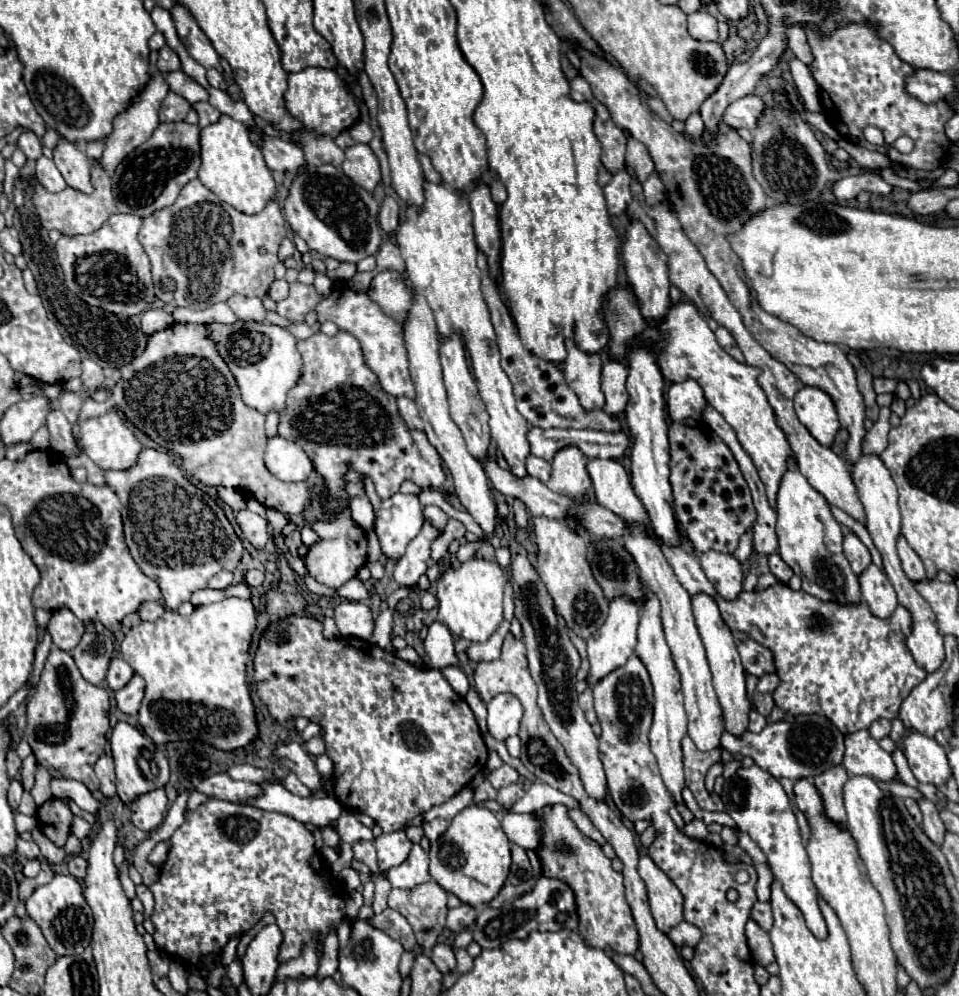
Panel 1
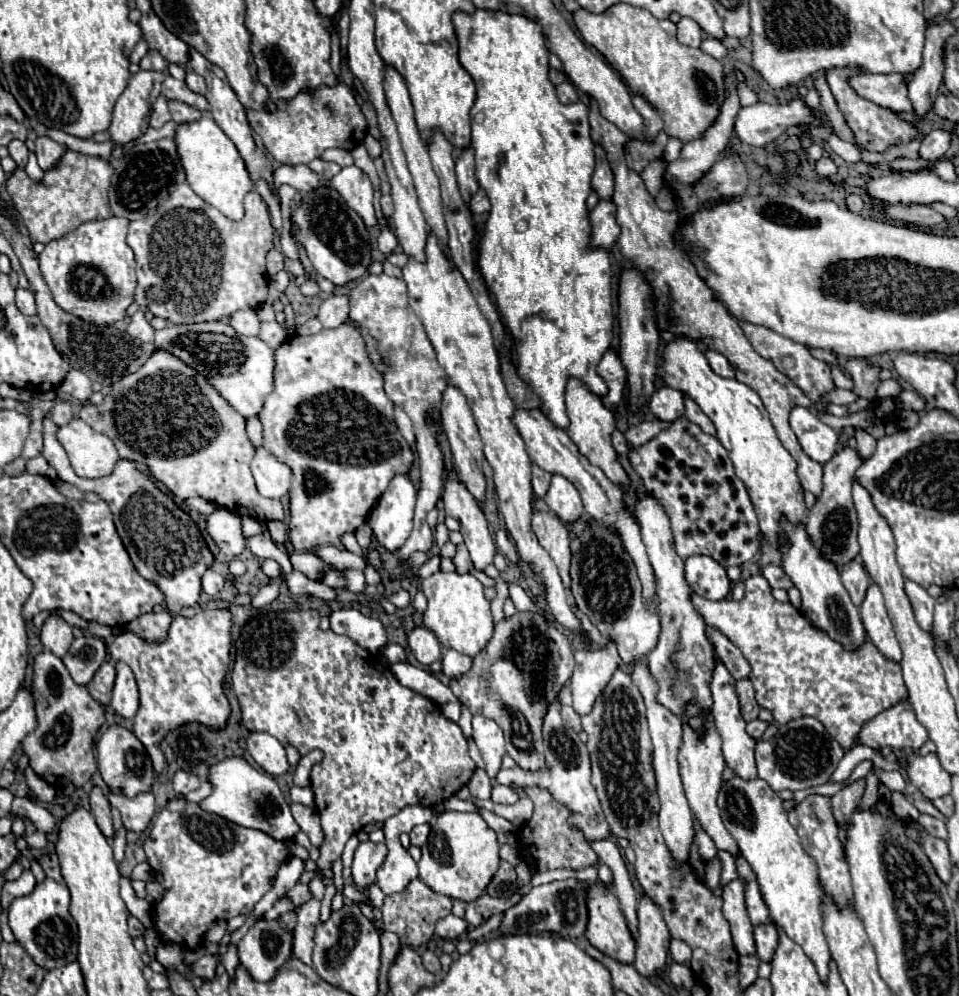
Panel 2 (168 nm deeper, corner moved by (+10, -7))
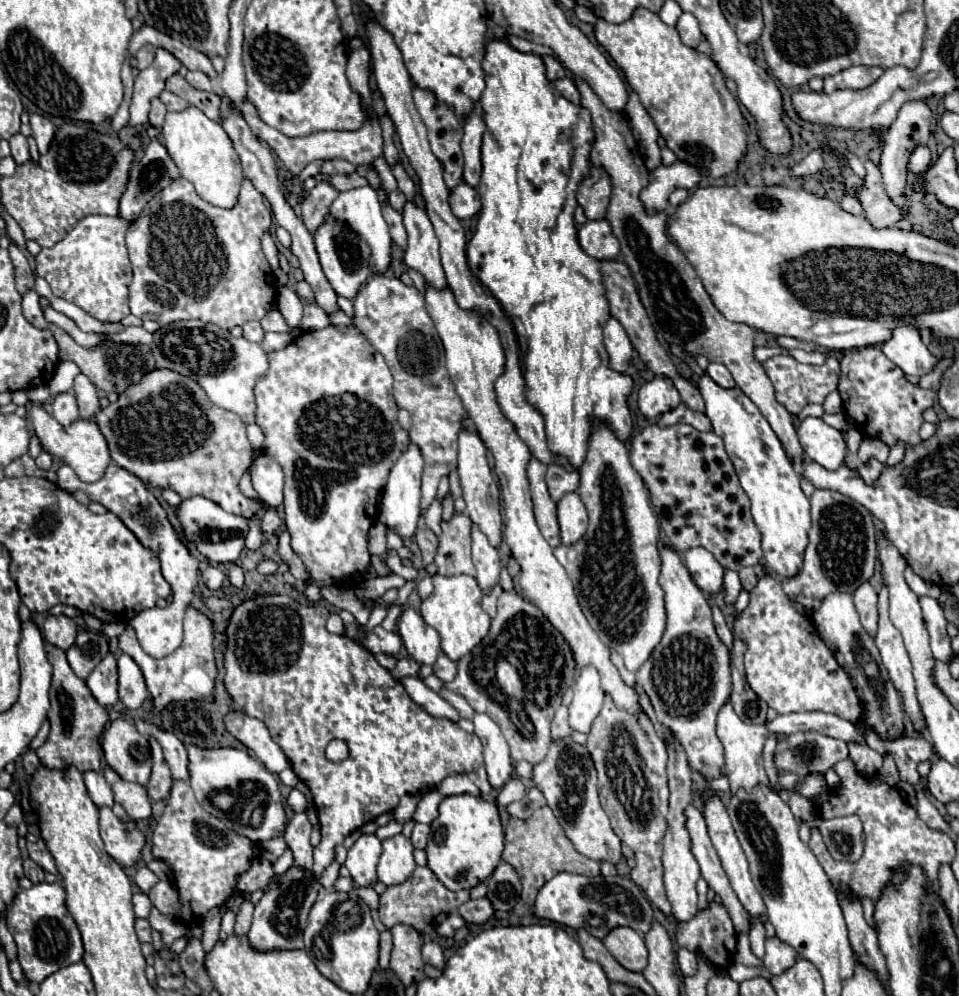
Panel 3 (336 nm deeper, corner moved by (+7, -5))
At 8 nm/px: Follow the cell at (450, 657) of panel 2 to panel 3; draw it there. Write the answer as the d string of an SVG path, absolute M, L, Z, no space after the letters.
M440 654L436 664L432 664L434 668L434 676L438 676L444 682L452 682L456 676L456 662L452 662L446 654Z

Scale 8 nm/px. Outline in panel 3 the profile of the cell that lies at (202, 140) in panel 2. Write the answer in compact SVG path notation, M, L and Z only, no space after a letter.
M188 106L182 112L168 112L162 126L162 140L180 174L192 182L202 200L220 208L232 208L236 204L244 176L232 140L218 122L212 122L196 106Z

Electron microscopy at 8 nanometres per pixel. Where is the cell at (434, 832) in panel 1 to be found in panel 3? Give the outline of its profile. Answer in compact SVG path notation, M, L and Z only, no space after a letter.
M414 824L414 832L412 832L412 838L410 838L414 848L426 848L428 832L430 832L428 824Z

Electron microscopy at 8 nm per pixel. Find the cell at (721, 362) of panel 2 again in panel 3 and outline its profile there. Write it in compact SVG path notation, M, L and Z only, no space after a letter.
M712 362L712 364L708 366L706 374L708 374L718 386L722 386L722 388L734 388L734 386L736 386L732 374L728 372L728 368L726 368L724 364L716 364L716 362Z

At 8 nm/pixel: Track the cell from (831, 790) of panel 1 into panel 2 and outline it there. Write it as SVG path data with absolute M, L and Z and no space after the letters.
M811 794L811 796L807 796L801 804L797 804L789 812L789 822L797 830L803 850L815 860L817 870L819 870L819 878L821 878L821 882L825 886L825 892L831 894L833 900L839 906L845 906L845 904L853 906L853 890L851 890L849 868L847 868L847 862L845 862L843 844L839 840L839 826L837 826L835 818L833 818L831 798L823 796L823 794Z

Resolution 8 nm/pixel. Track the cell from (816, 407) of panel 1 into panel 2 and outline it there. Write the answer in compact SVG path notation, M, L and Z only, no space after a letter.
M795 406L789 416L791 428L799 438L803 452L819 464L825 464L837 448L837 432L823 424L811 408Z

